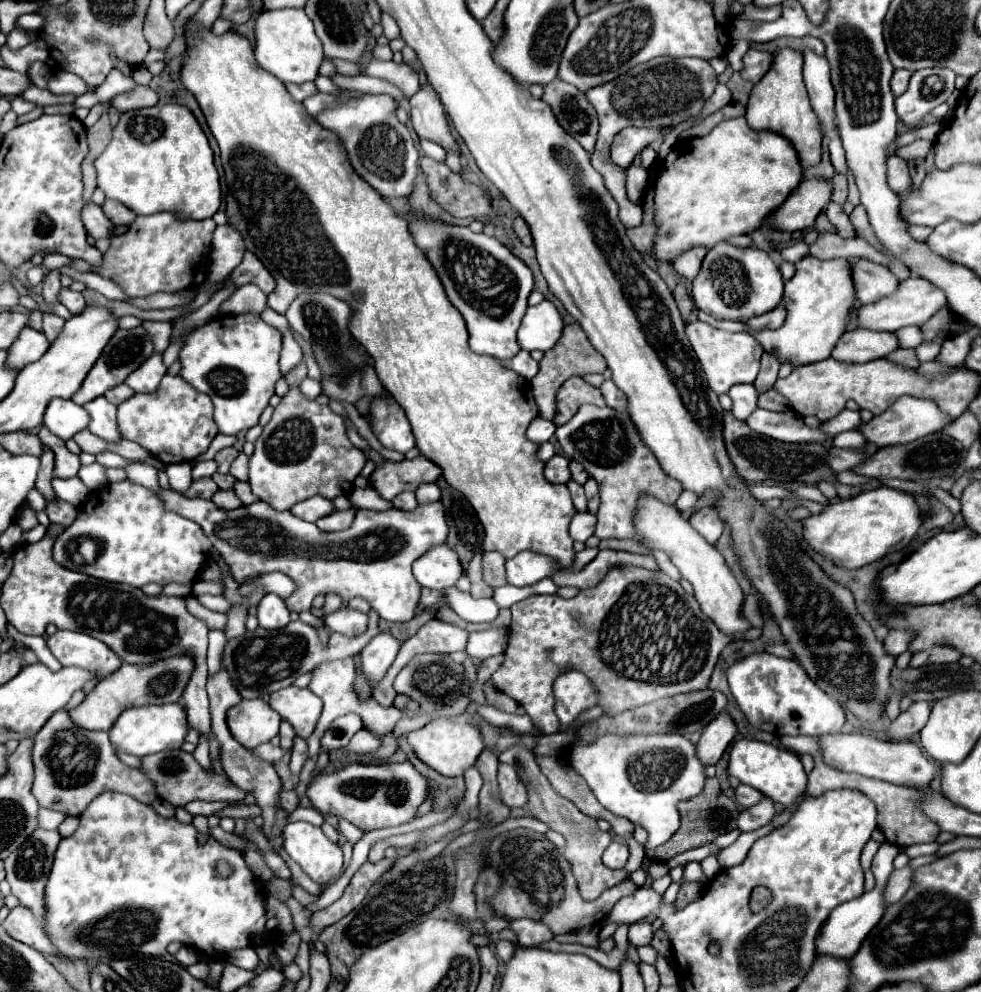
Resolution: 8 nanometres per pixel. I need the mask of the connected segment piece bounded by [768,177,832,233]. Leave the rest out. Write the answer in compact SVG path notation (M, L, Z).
M816 177L802 181L782 207L770 215L768 223L782 231L804 231L814 225L816 217L828 207L832 185L828 179Z

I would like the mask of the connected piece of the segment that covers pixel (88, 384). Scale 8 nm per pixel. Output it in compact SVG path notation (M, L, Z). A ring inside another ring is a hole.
M144 327L116 331L116 335L112 337L112 341L108 343L108 347L102 351L100 359L92 367L92 371L86 375L82 387L76 391L76 395L72 395L72 401L78 403L78 405L84 405L84 403L88 403L88 401L104 395L104 391L108 391L108 387L116 387L116 385L124 383L124 379L134 369L138 369L148 359L148 355L152 355L152 353L154 353L154 345L152 345L152 339L150 339L150 335L146 333Z

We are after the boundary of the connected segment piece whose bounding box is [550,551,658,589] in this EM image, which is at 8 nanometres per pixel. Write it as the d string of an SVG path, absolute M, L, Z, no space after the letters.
M600 551L596 555L596 559L590 561L582 571L578 571L578 573L556 571L550 575L550 579L558 587L590 589L590 587L596 587L606 577L610 567L616 567L616 565L634 565L634 567L658 571L658 565L652 555L634 555L634 553L626 553L626 551Z

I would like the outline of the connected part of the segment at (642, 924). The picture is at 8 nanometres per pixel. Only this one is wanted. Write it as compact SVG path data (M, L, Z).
M636 921L636 923L632 923L630 931L628 931L628 939L636 947L650 945L650 941L652 941L652 925L648 921Z

